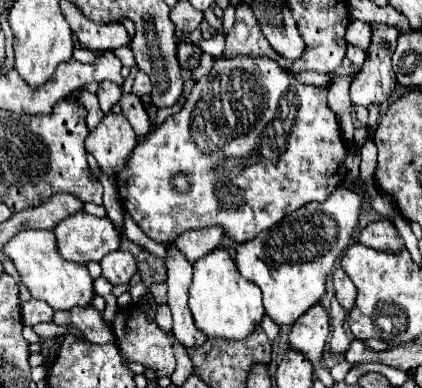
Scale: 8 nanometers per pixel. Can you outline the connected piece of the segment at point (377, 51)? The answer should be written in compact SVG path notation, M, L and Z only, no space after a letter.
M372 24L372 44L366 50L366 62L350 84L350 98L354 106L382 106L394 86L396 76L392 70L394 44L398 30L386 24Z

